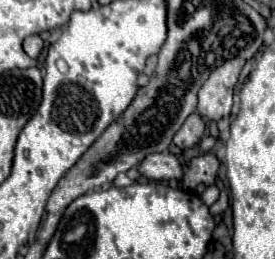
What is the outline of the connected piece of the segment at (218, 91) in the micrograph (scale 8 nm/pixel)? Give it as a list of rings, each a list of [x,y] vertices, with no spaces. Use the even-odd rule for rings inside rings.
[[[237,57],[231,61],[225,61],[217,71],[209,75],[209,79],[199,89],[199,105],[197,111],[207,121],[219,121],[221,117],[227,117],[231,113],[233,105],[233,87],[237,83],[237,77],[245,65],[245,59]]]

